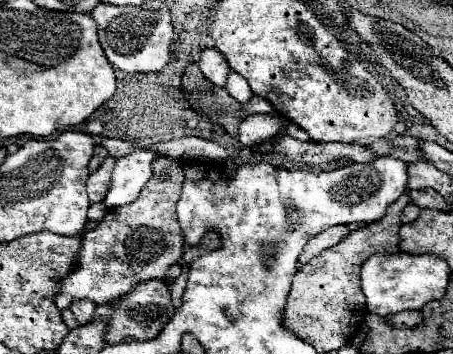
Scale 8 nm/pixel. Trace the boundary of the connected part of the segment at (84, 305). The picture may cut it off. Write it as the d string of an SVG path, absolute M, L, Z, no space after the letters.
M80 299L80 301L74 301L72 305L70 305L70 311L74 313L74 317L78 319L78 323L88 323L90 319L92 319L92 315L94 315L94 307L96 307L96 303L94 301L88 301L88 299Z

